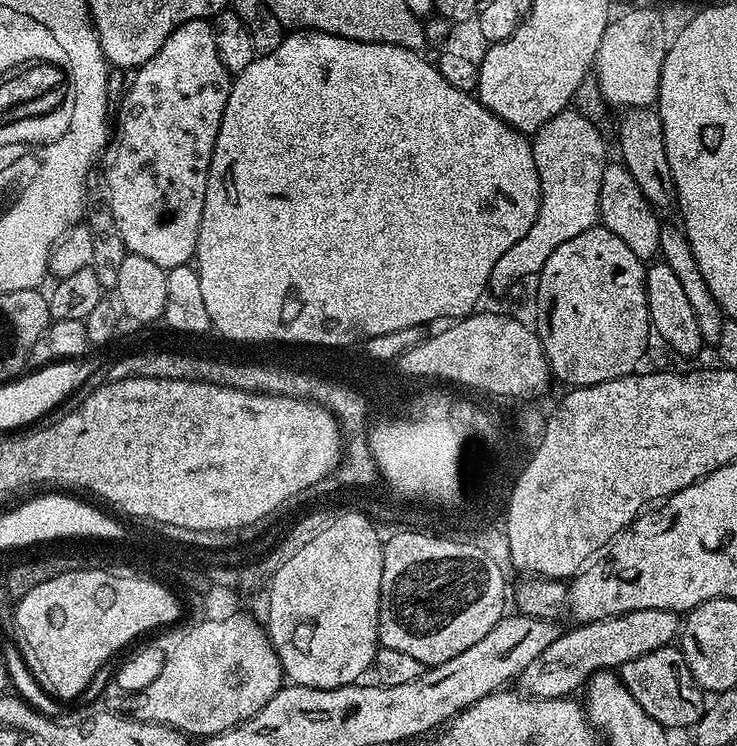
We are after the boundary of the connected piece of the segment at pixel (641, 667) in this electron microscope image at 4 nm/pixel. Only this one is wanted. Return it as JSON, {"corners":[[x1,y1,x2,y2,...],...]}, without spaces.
{"corners":[[679,647,650,650,650,654,642,654,642,658,626,662,618,670,618,675,626,690,634,694,638,706,642,706,642,710,646,710,646,714,650,714,650,718,654,718,654,722,658,722,665,730,691,729,704,716,706,693,696,685,696,679,690,674,684,653]]}

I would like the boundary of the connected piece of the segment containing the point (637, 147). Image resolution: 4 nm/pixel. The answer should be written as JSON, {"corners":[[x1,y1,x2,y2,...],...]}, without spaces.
{"corners":[[655,107,634,108,623,113,620,120,619,159,633,175,639,190,657,213,664,214,677,207,676,187,666,158,666,142,662,134,662,118]]}

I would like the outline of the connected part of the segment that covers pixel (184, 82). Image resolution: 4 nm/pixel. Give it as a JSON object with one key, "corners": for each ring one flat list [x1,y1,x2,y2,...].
{"corners":[[188,20,182,26,178,26,170,34,170,38,166,38,166,42,162,42,162,50,158,50,158,54,154,54,154,58,150,58,145,64,135,69,133,76,136,77,133,78,132,85,129,86,128,93,125,94,124,101,120,104,120,113,116,116,116,124,114,120,114,135,107,145,106,155,102,160,102,164,108,167,104,172,104,184,108,187,106,203,114,214,114,222,118,222,118,230,122,230,122,242,126,242,131,255,150,258,150,262,158,262,158,266,162,266,165,270,177,268,188,264,196,255,196,243,202,222,202,206,206,202,206,182,214,154,214,142,218,138,218,130,222,126,222,114,226,110,226,102,230,98,233,77,226,70,226,66,222,66,222,58,218,58,214,30,208,20]]}

